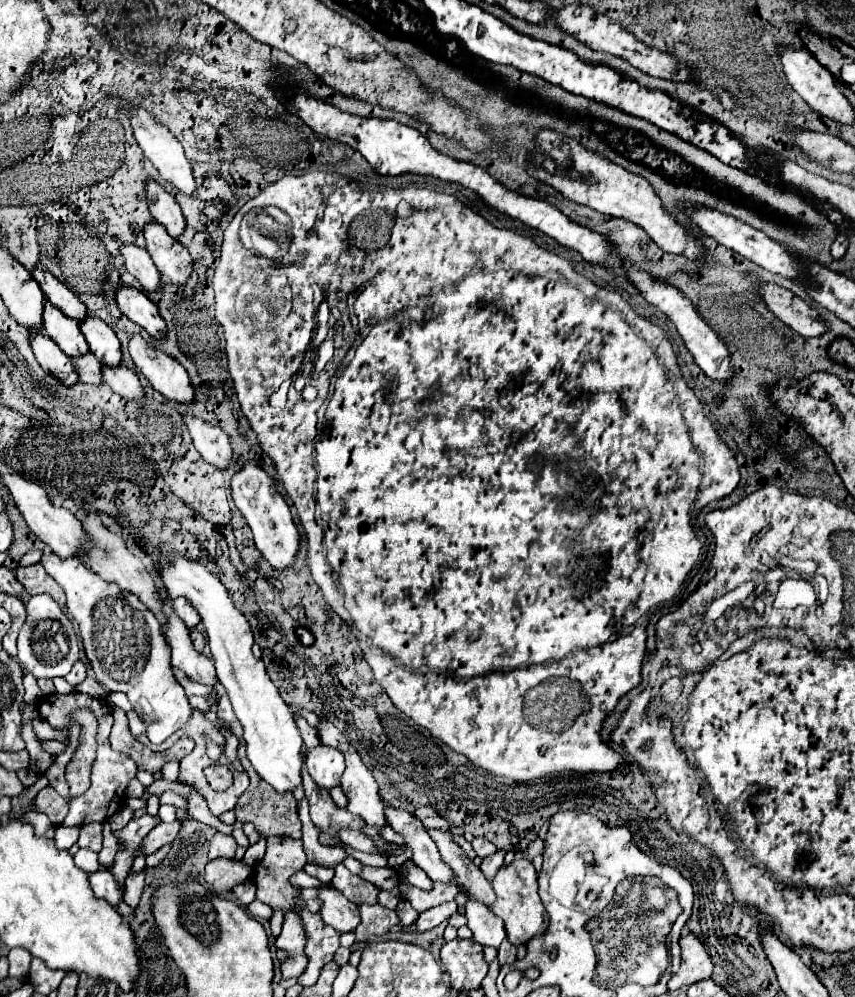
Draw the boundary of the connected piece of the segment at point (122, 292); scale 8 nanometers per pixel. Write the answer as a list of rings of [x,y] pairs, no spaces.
[[[121,287],[117,291],[117,303],[119,309],[137,325],[141,325],[153,339],[161,341],[167,335],[167,323],[165,319],[159,315],[159,309],[155,307],[155,303],[137,289],[131,287]]]

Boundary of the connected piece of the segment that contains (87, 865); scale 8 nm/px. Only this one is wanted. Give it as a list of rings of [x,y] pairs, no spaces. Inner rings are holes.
[[[79,849],[79,851],[75,853],[75,865],[77,865],[79,869],[87,871],[87,873],[93,873],[93,871],[103,869],[103,865],[101,865],[99,859],[97,859],[97,853],[93,853],[93,851],[89,851],[89,849]]]

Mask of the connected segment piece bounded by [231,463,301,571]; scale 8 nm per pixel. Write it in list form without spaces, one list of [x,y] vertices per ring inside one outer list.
[[[245,463],[243,469],[231,479],[231,495],[235,499],[235,505],[243,513],[247,525],[253,531],[257,549],[263,553],[269,565],[277,571],[289,569],[299,553],[301,537],[293,523],[293,517],[285,499],[275,489],[275,481],[257,463]]]

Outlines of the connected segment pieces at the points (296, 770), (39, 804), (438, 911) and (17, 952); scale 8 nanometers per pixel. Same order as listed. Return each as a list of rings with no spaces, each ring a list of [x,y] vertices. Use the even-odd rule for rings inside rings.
[[[115,513],[115,517],[107,517],[107,523],[109,523],[109,527],[113,527],[113,531],[121,531],[121,535],[125,535],[125,541],[129,545],[139,547],[153,561],[153,567],[155,567],[161,583],[165,585],[169,599],[185,597],[197,609],[197,613],[201,615],[201,621],[205,625],[207,643],[211,647],[217,677],[219,677],[221,685],[227,689],[229,699],[233,703],[233,711],[245,729],[247,757],[249,757],[253,769],[277,793],[293,793],[295,787],[301,787],[303,737],[295,723],[295,715],[291,713],[289,705],[281,699],[277,687],[271,683],[265,663],[261,659],[253,657],[251,627],[249,627],[245,615],[231,601],[225,585],[203,563],[189,559],[185,553],[167,551],[165,543],[153,543],[151,539],[143,537],[141,531],[131,525],[131,521],[125,513]]]
[[[45,787],[39,791],[35,799],[35,811],[45,813],[53,825],[61,825],[69,811],[69,801],[63,798],[52,787]]]
[[[449,901],[449,903],[443,903],[443,905],[437,905],[429,911],[423,911],[417,919],[417,931],[429,931],[433,927],[437,927],[439,923],[443,923],[445,919],[449,919],[451,915],[457,913],[457,903],[455,901]]]
[[[11,949],[9,951],[9,977],[17,981],[27,981],[29,975],[29,963],[31,955],[25,949]]]

